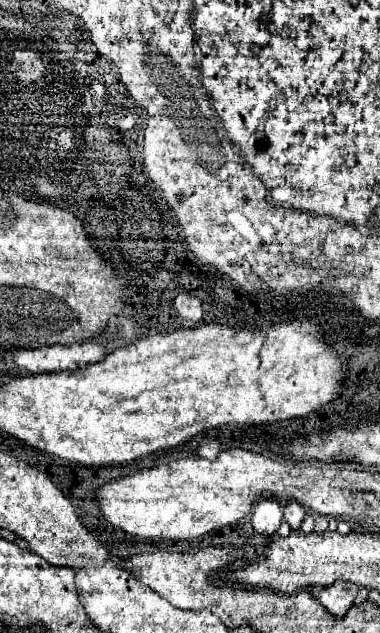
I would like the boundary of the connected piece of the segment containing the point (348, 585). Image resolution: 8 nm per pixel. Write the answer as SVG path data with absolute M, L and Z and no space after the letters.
M336 581L331 587L323 587L319 593L319 601L323 603L323 607L337 615L343 617L355 601L357 597L358 586L351 582Z

